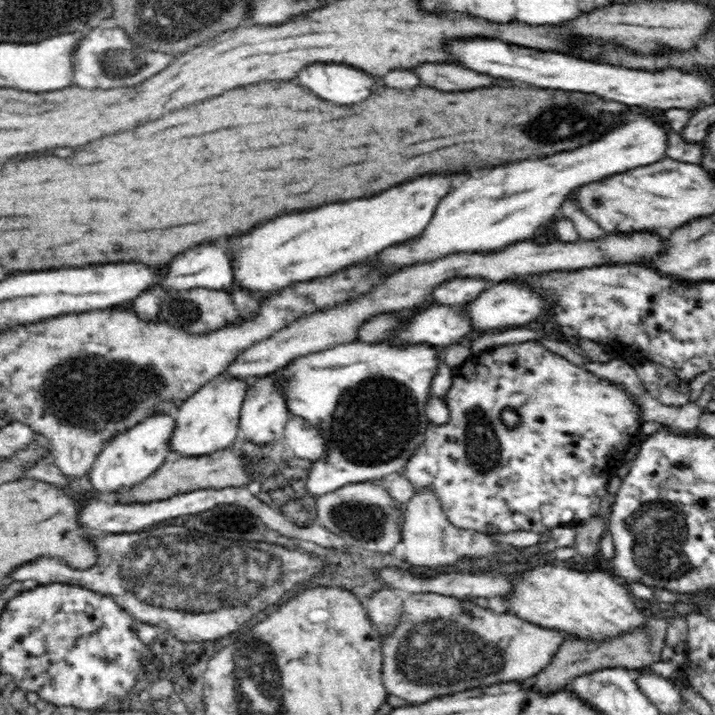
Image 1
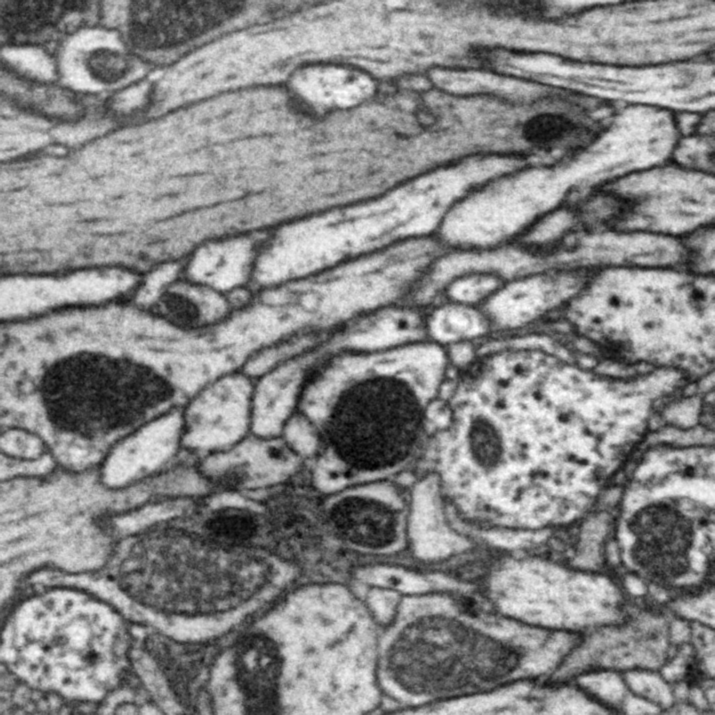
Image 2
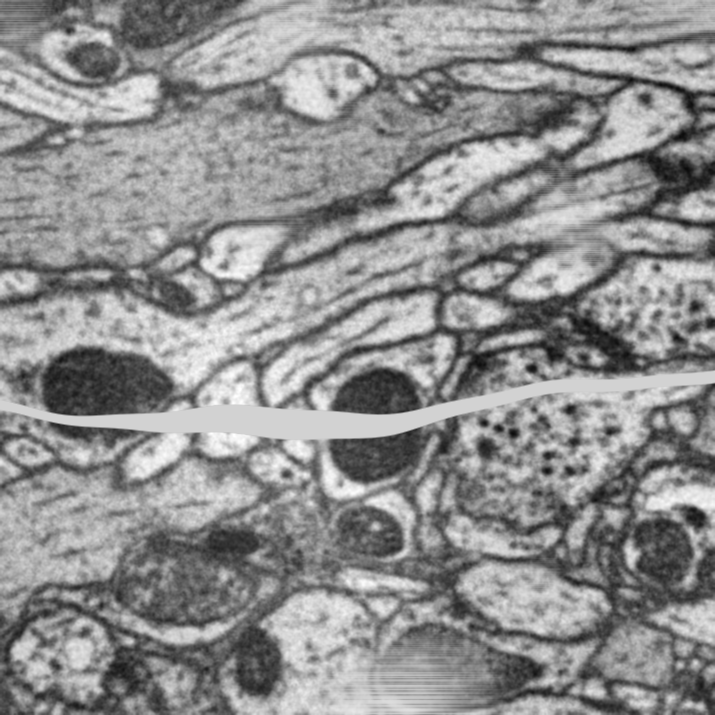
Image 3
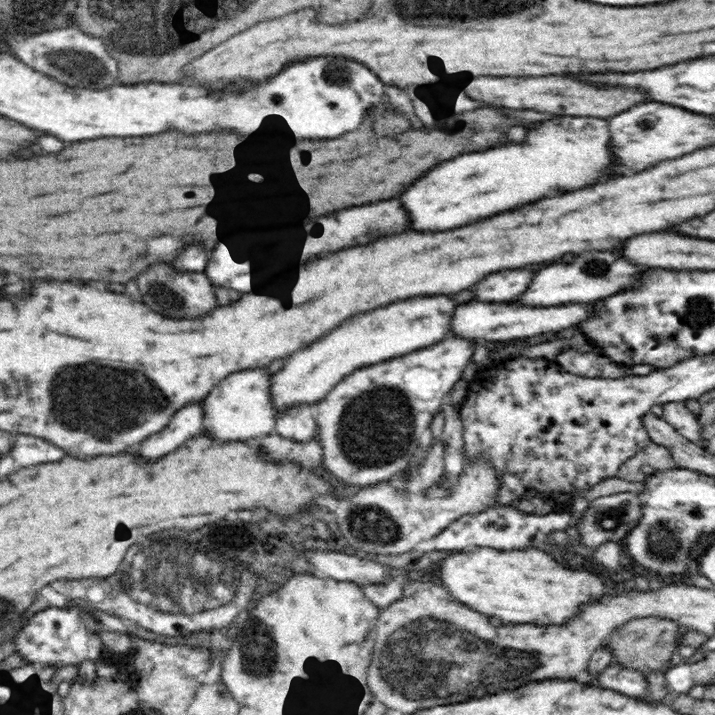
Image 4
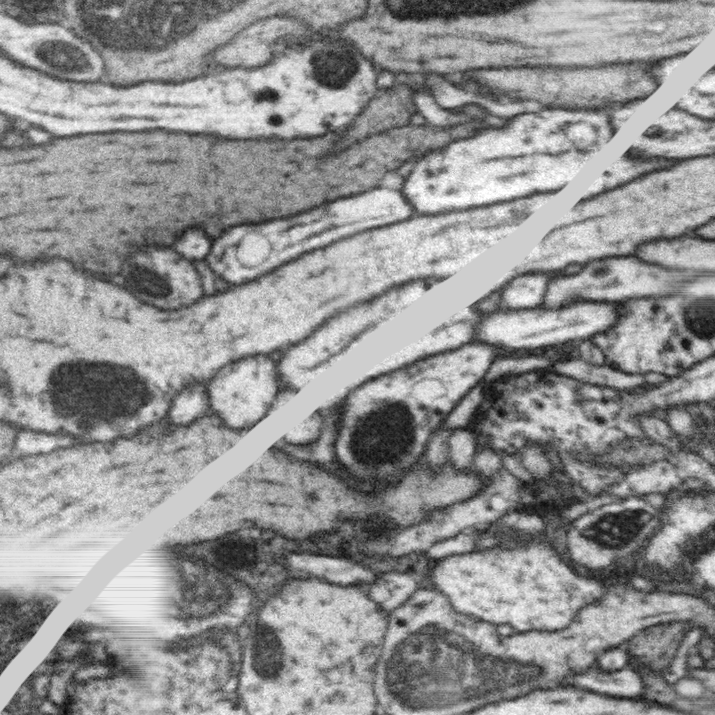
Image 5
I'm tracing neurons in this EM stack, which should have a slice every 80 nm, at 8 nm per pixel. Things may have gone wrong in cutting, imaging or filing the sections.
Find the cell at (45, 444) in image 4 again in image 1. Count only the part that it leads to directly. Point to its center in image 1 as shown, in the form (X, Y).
(10, 439)

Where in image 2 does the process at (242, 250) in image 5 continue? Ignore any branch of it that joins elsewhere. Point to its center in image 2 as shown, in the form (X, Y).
(228, 264)

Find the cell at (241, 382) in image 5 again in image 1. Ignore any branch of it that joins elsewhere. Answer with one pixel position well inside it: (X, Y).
(208, 422)

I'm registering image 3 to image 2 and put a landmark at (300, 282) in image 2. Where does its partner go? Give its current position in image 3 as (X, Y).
(300, 274)

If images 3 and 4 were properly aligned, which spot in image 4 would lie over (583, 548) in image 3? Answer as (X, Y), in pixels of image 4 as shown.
(583, 540)

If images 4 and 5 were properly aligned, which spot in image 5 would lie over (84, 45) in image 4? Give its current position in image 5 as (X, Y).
(80, 40)

